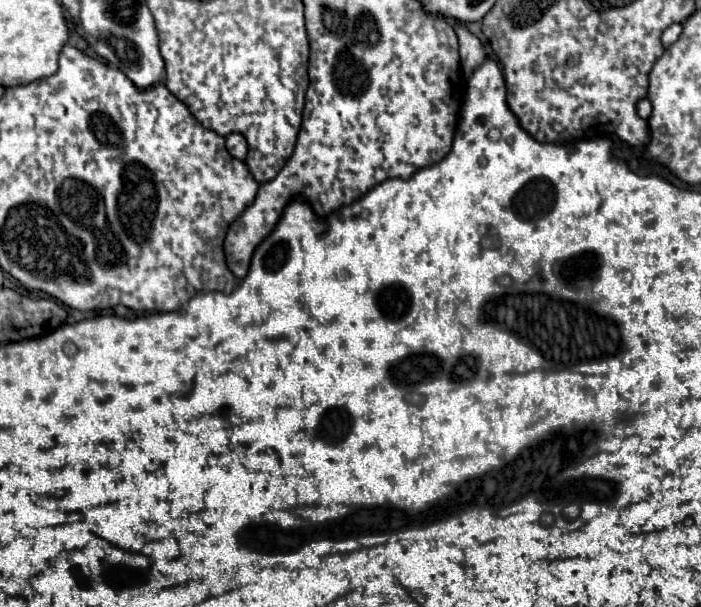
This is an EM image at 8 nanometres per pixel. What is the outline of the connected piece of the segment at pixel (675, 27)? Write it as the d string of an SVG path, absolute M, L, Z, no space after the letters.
M671 24L665 32L663 32L663 36L661 36L661 42L663 42L663 46L665 48L669 48L669 44L673 44L677 38L679 38L679 34L681 34L681 24Z

